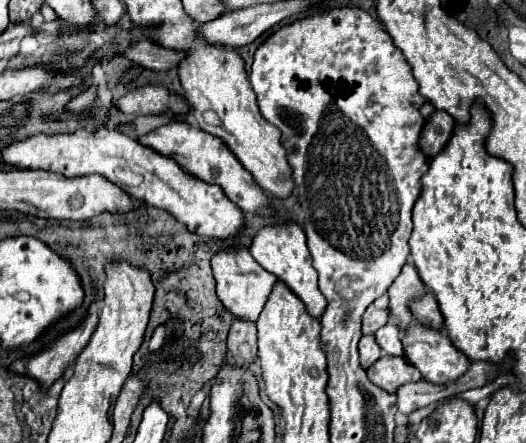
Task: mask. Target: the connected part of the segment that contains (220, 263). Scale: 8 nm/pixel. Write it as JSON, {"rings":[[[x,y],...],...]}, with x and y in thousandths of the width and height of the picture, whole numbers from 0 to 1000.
{"rings":[[[470,558],[420,562],[416,571],[409,571],[409,580],[401,580],[401,603],[405,603],[409,634],[413,634],[413,666],[416,666],[420,684],[447,716],[489,725],[489,716],[492,716],[492,707],[496,707],[511,661],[515,661],[515,648],[527,634],[527,625],[515,625],[515,616],[500,612],[500,603],[477,580]]]}

